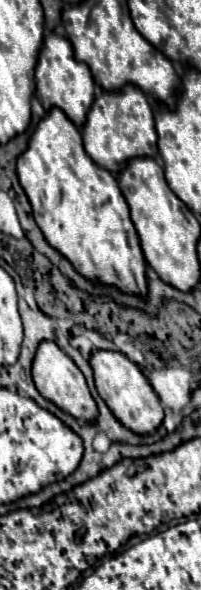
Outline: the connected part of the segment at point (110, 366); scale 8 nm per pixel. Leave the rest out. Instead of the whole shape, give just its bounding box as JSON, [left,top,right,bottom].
[90,350,164,436]

